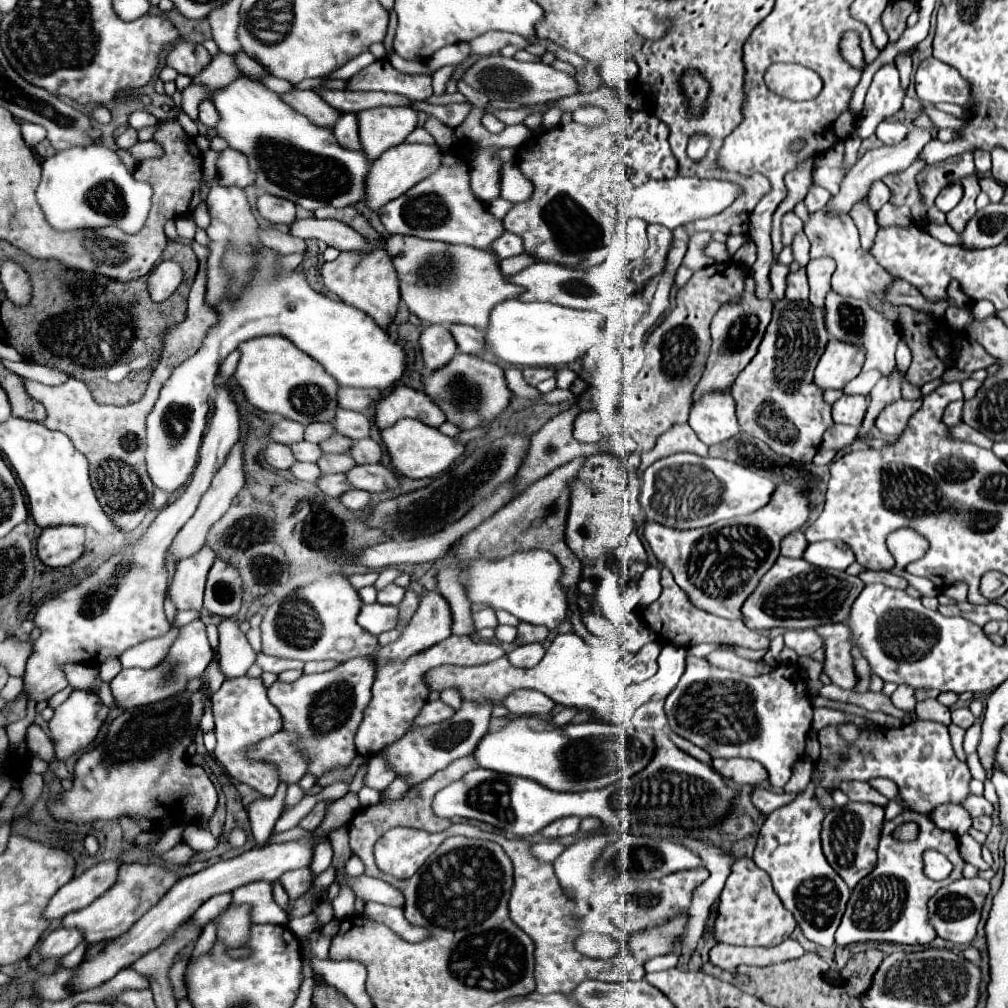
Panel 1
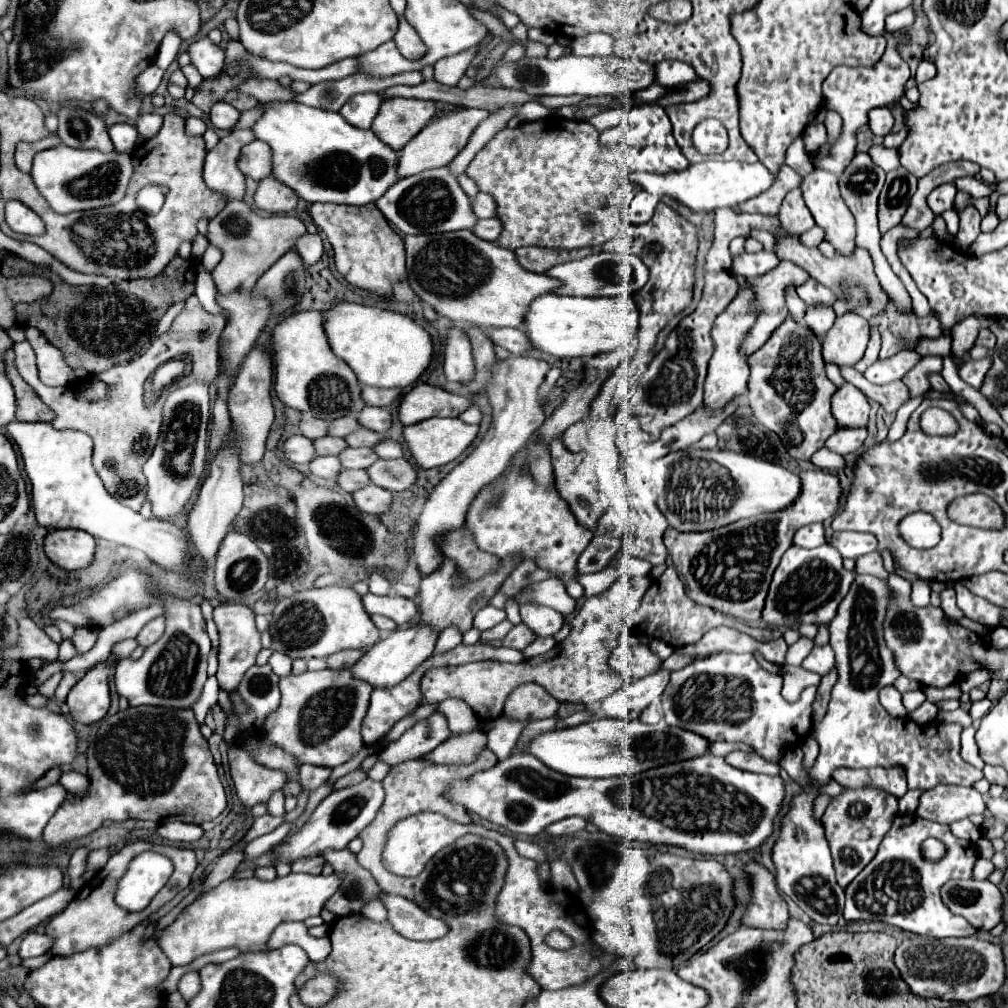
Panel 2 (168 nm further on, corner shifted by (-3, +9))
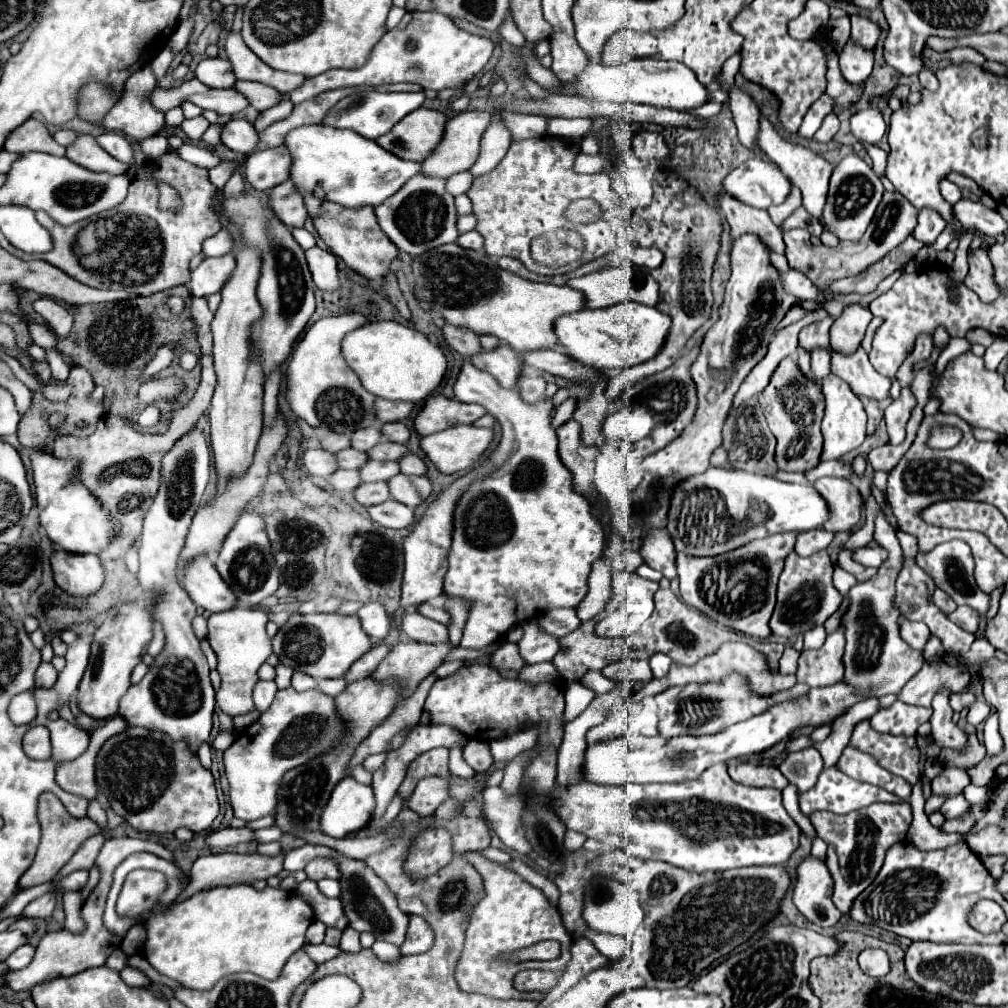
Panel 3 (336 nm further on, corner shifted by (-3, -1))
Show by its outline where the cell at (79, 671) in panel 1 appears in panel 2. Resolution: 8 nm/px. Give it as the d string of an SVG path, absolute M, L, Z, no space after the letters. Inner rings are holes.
M23 618L19 622L19 638L11 650L1 650L3 658L15 662L27 662L31 658L43 658L47 662L55 662L59 654L59 644L55 644L31 618Z

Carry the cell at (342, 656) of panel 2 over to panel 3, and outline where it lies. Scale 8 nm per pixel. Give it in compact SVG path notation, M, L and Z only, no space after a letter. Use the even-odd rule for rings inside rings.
M379 644L379 646L373 646L367 654L363 654L351 668L349 672L345 674L345 680L347 682L357 682L361 678L369 678L377 666L381 664L381 658L385 658L385 654L389 654L391 646L385 646L385 644Z

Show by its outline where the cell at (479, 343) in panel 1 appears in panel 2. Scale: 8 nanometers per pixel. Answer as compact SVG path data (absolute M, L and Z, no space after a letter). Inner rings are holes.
M483 328L495 346L509 350L511 354L525 354L529 350L529 340L519 328Z

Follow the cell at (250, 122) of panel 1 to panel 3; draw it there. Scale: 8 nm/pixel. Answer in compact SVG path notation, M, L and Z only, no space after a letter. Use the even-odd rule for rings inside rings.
M301 126L287 134L285 146L293 154L291 180L301 192L315 192L323 200L339 202L347 208L377 206L393 196L409 178L421 172L419 162L407 162L381 148L375 140L351 130L331 126Z

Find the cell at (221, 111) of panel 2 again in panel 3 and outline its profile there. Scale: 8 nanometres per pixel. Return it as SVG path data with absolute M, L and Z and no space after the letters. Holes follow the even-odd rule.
M233 118L231 122L225 124L221 140L229 150L247 156L247 154L251 154L255 150L257 142L259 142L259 134L257 134L257 130L253 128L251 122Z

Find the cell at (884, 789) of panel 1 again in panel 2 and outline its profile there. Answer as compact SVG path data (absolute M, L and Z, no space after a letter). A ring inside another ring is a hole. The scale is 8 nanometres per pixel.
M943 784L923 792L919 798L919 806L915 810L917 816L939 824L953 824L957 820L983 812L985 812L985 800L975 788L959 788Z

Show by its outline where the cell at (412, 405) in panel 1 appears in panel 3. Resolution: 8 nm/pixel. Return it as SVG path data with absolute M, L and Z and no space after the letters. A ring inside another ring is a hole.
M445 396L427 398L423 410L415 418L415 430L421 436L447 430L457 424L473 424L487 410L479 404L463 404Z

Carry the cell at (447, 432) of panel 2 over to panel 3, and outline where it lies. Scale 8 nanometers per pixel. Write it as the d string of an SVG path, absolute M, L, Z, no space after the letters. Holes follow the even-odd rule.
M453 426L421 438L421 448L443 474L455 474L473 468L487 452L493 436L491 428Z

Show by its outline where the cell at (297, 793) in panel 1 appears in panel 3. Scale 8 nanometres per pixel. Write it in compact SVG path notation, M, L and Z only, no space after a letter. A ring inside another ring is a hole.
M227 827L209 835L206 842L210 847L228 847L251 840L253 840L253 830Z

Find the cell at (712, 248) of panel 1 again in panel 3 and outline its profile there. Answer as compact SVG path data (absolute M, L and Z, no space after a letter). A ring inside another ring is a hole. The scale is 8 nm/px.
M743 234L733 242L731 248L731 280L725 290L725 302L719 308L721 318L709 328L705 334L705 340L701 344L701 352L695 358L693 366L689 368L689 374L697 386L697 412L693 422L665 448L645 458L645 478L637 486L637 494L649 486L649 500L629 504L625 502L627 516L635 520L637 524L631 528L629 534L619 534L617 530L611 530L607 548L603 550L601 560L611 562L615 556L627 552L627 550L639 550L645 534L649 530L661 528L665 530L665 518L669 512L669 498L673 496L673 486L677 482L683 482L685 478L693 474L703 474L711 464L709 458L715 448L721 446L721 428L727 420L727 414L733 404L733 396L737 394L741 382L751 372L751 368L767 354L767 346L773 338L773 332L781 318L785 318L787 310L791 310L797 302L793 294L787 294L781 284L781 274L777 268L769 262L771 250L755 236L755 234Z

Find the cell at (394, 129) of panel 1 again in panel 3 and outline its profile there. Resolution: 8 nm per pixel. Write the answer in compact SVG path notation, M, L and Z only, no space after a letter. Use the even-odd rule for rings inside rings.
M417 108L375 142L403 160L423 162L439 146L447 116L439 110Z

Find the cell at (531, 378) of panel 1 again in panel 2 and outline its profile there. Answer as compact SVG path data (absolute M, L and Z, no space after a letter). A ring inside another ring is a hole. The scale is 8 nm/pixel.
M511 356L507 360L497 360L493 368L493 380L487 386L487 398L493 406L493 422L485 438L479 442L479 446L459 464L455 466L433 490L429 500L423 504L421 516L415 524L415 534L411 538L411 550L413 560L417 564L417 570L425 576L439 568L443 562L443 556L437 550L437 536L445 534L453 528L459 528L465 522L465 512L469 504L473 502L473 496L493 482L501 472L507 468L509 460L517 450L521 450L531 434L543 424L545 412L539 406L537 390L545 380L545 374L549 372L549 364L545 360L537 360L531 356Z

